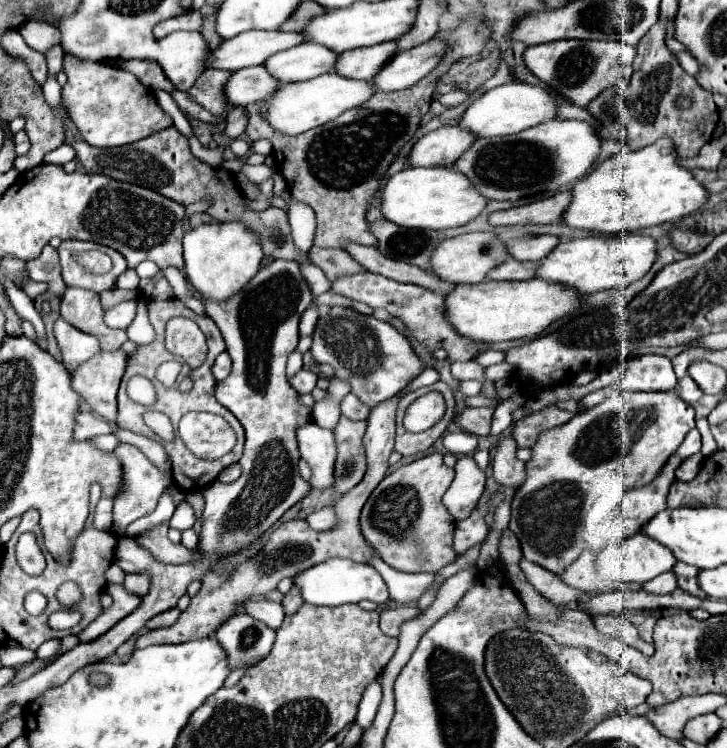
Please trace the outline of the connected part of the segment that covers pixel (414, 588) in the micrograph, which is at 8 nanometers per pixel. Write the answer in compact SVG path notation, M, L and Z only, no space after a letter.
M372 556L372 560L368 562L370 566L374 566L388 590L390 590L390 599L395 602L401 602L401 598L406 598L406 602L416 602L436 580L438 580L438 574L404 574L404 572L398 572L394 568L390 568L382 558L378 556Z

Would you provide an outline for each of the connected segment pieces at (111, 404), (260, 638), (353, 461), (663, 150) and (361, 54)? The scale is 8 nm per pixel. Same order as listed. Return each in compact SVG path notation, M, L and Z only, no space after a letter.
M122 350L100 352L72 374L72 388L88 402L92 412L116 422L116 394L124 376L128 354Z
M236 612L216 630L216 640L228 652L232 670L264 660L272 650L274 638L276 630L246 612Z
M340 416L340 422L334 428L334 438L338 444L334 490L340 494L352 490L364 478L366 472L366 456L362 446L364 432L366 422L352 422L346 416Z
M660 138L642 150L620 152L600 162L586 178L574 184L572 204L562 220L572 228L616 234L636 232L698 212L708 202L708 190L694 178L692 170L682 168L676 158L674 142Z
M382 42L368 48L348 50L340 56L336 72L346 78L372 80L372 76L376 76L376 72L380 72L380 68L384 68L384 64L392 60L396 52L398 52L396 42Z

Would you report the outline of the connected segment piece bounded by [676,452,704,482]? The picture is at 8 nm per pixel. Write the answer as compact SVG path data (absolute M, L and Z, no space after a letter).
M698 452L698 454L692 454L686 462L682 462L680 464L680 468L676 470L676 478L678 480L692 480L698 472L700 472L700 468L702 468L702 462L704 462L704 456Z

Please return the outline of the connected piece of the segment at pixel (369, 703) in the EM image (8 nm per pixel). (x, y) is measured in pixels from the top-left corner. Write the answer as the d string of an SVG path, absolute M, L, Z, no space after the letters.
M376 678L372 684L368 684L368 688L364 690L364 696L360 700L358 706L358 714L356 714L356 724L362 728L362 732L366 732L376 716L376 710L380 706L382 700L382 686L380 686L380 678Z

